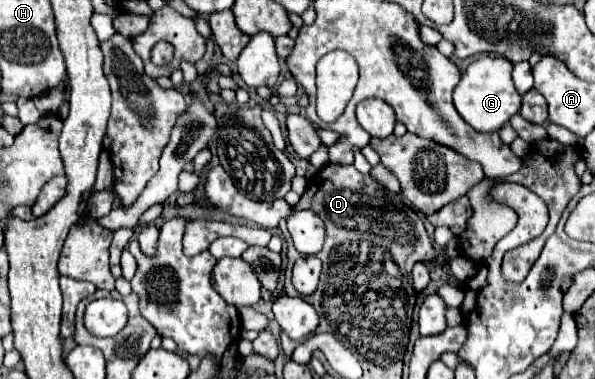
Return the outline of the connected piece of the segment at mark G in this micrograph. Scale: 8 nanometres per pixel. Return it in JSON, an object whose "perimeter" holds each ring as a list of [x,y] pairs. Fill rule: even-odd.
{"perimeter":[[[482,56],[474,60],[462,74],[460,84],[454,88],[454,106],[458,114],[478,132],[500,130],[522,106],[522,96],[516,94],[512,82],[512,62],[504,56]]]}

